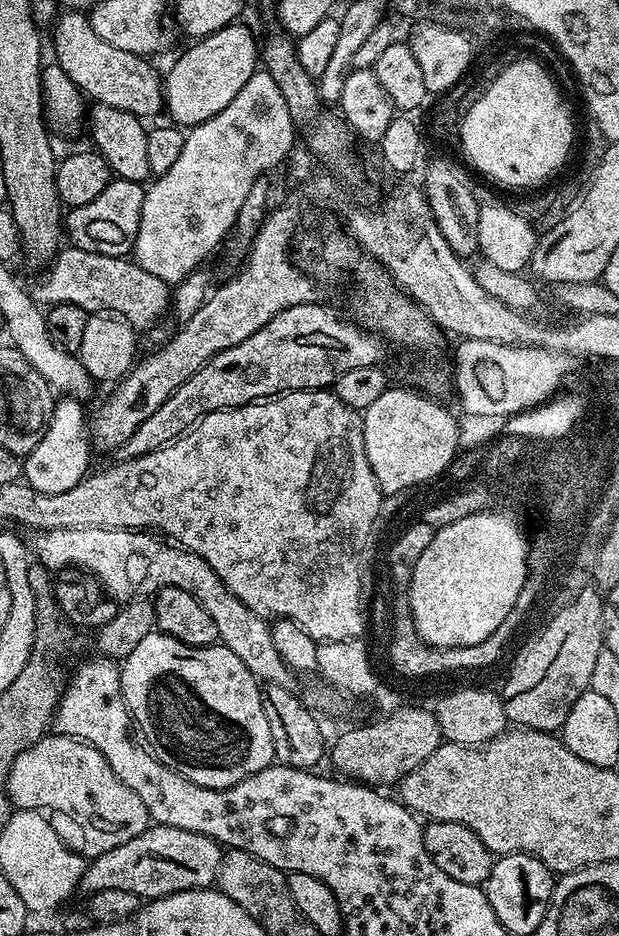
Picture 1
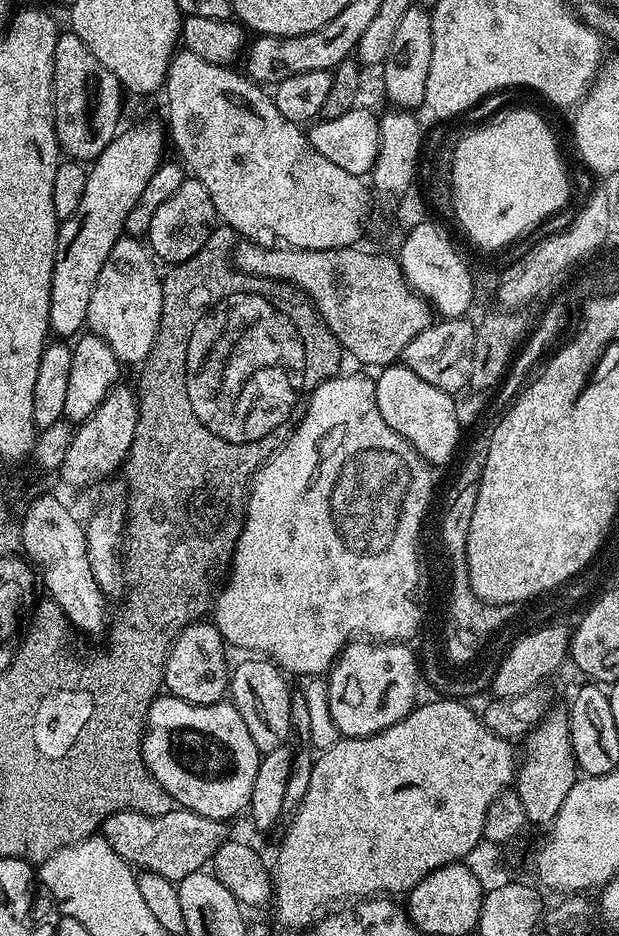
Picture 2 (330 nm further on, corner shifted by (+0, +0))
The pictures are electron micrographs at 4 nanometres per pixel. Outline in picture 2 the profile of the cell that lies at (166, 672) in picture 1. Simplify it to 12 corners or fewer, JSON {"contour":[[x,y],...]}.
{"contour":[[161,694],[144,764],[194,814],[243,813],[262,753],[230,702]]}

